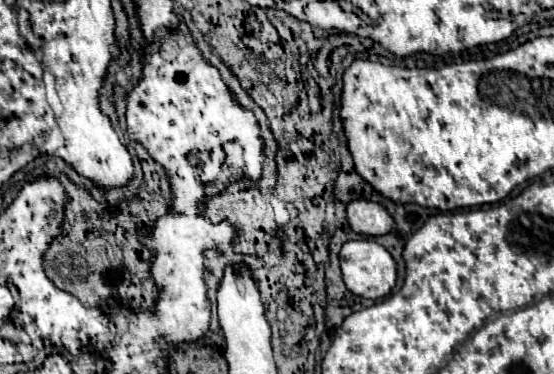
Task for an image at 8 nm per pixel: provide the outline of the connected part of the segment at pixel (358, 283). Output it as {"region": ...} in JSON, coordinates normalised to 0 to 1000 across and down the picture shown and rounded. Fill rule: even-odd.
{"region":[[[670,636],[630,642],[619,652],[616,722],[619,722],[619,749],[623,749],[626,770],[652,797],[684,802],[691,791],[699,791],[717,759],[717,701],[709,695],[709,684],[702,684],[702,668],[695,658],[681,652]]]}

